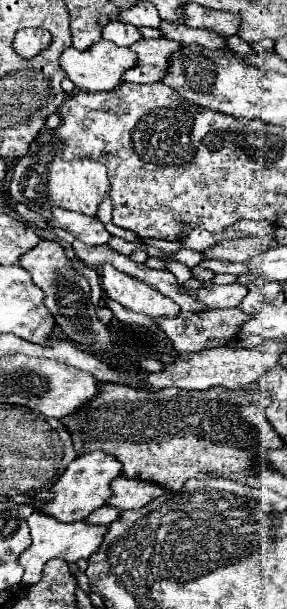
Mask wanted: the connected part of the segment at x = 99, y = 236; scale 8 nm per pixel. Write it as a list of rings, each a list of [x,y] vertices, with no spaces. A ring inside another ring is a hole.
[[[60,207],[50,209],[52,217],[46,219],[48,227],[62,227],[70,231],[76,239],[82,239],[84,243],[108,243],[110,233],[104,229],[104,223],[98,217],[86,217],[80,213],[64,211]]]

